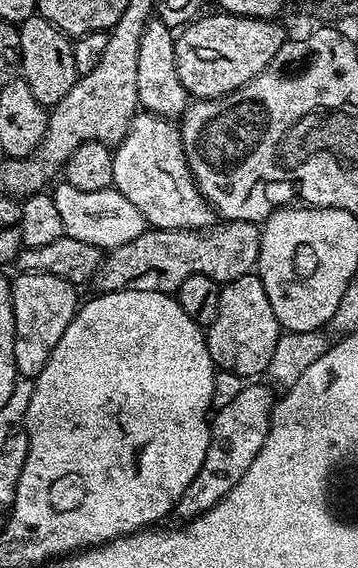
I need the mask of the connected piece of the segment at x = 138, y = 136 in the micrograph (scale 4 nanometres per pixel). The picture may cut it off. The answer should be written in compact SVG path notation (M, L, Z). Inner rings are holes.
M139 110L128 125L128 133L113 148L112 161L113 188L119 191L146 218L151 228L176 229L177 231L204 231L216 223L216 212L210 203L202 196L196 181L190 172L190 166L184 153L182 132L179 124L172 119L153 115L150 111Z

